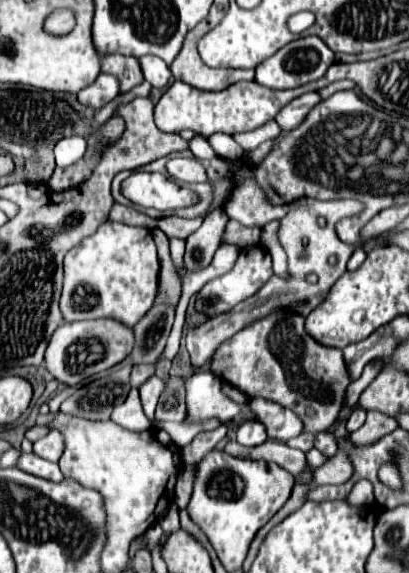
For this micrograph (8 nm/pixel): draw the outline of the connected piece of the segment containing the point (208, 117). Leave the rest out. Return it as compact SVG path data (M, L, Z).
M325 76L319 80L307 82L307 86L299 86L293 90L269 90L257 82L237 82L219 92L203 92L189 84L173 82L155 106L155 124L163 132L193 130L203 136L211 136L215 132L225 132L225 134L245 132L273 120L277 112L291 102L291 98L297 98L305 92L321 90L323 86L325 86Z

